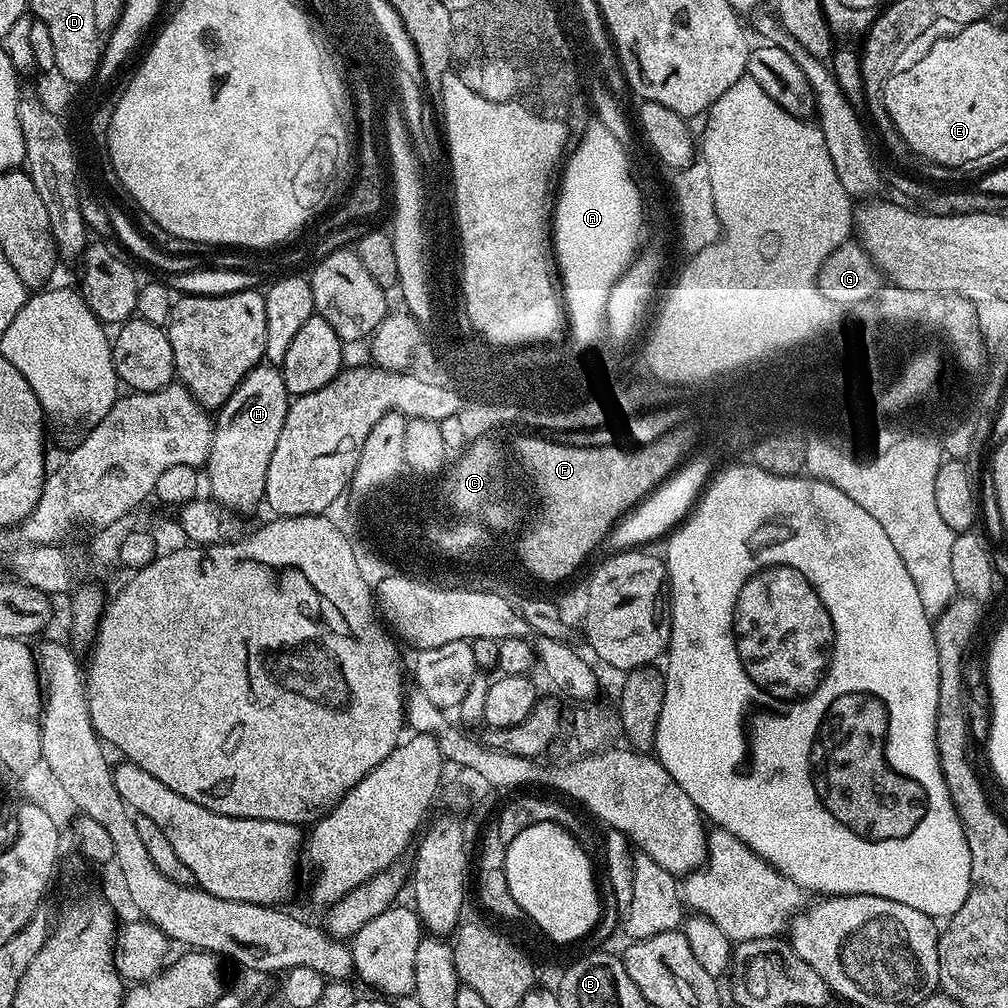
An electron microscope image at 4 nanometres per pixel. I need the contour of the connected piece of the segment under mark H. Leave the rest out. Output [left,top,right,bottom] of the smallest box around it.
[206,362,290,514]

